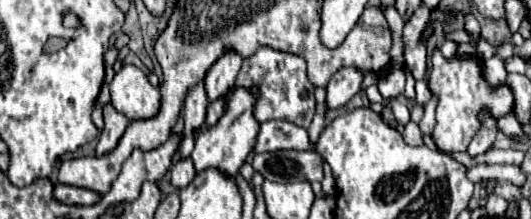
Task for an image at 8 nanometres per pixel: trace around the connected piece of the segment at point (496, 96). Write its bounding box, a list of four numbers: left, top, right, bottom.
[429,51,513,151]

